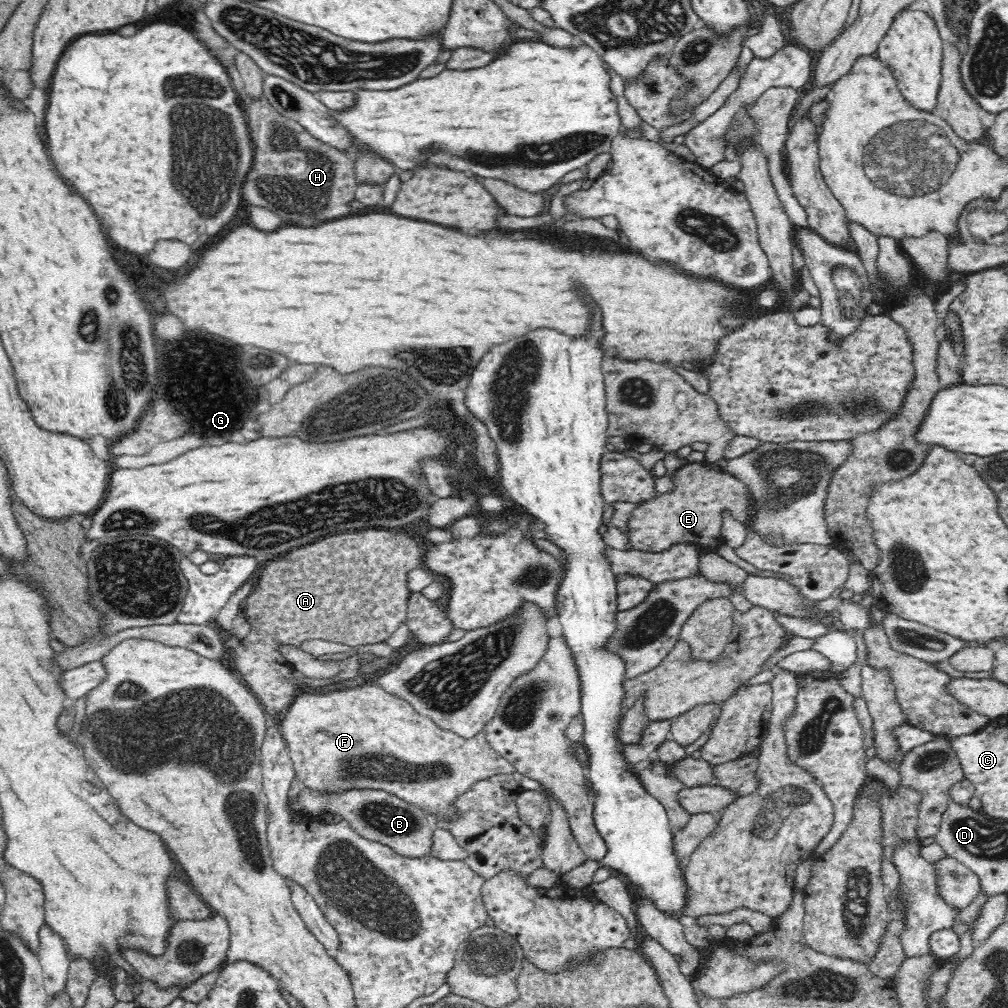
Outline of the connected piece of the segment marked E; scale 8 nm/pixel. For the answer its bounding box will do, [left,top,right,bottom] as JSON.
[626,462,753,557]

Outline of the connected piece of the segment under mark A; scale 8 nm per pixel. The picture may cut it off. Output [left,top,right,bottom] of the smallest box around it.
[234,528,422,718]

